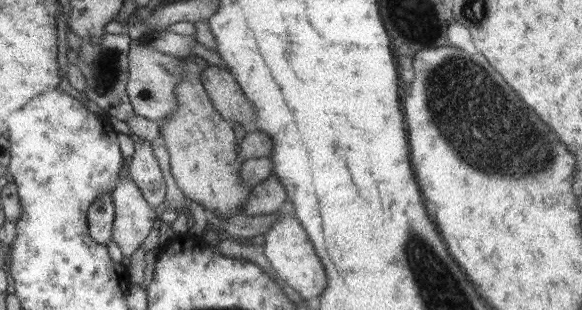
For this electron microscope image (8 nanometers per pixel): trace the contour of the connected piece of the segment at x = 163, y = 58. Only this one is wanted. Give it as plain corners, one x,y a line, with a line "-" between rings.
142,34
136,39
130,39
128,81
125,85
125,92
135,115
146,118
158,126
163,126
169,115
178,107
178,102
173,98
173,89
175,89
177,82
180,82
184,70
178,57
151,47
152,39
152,34

